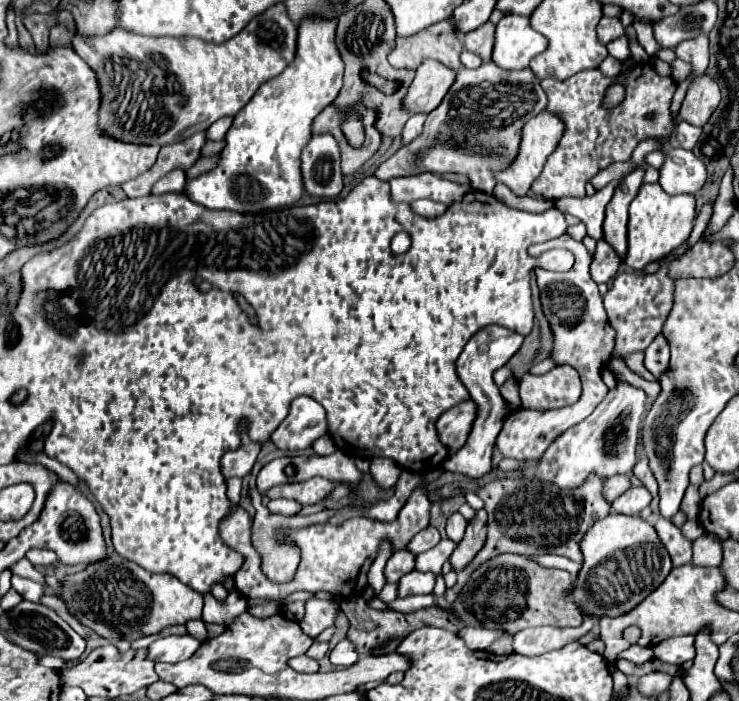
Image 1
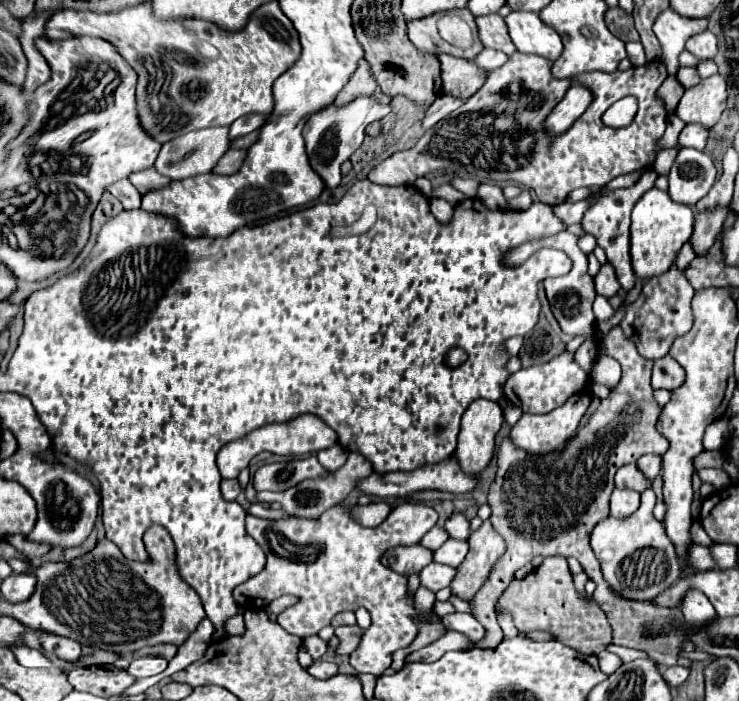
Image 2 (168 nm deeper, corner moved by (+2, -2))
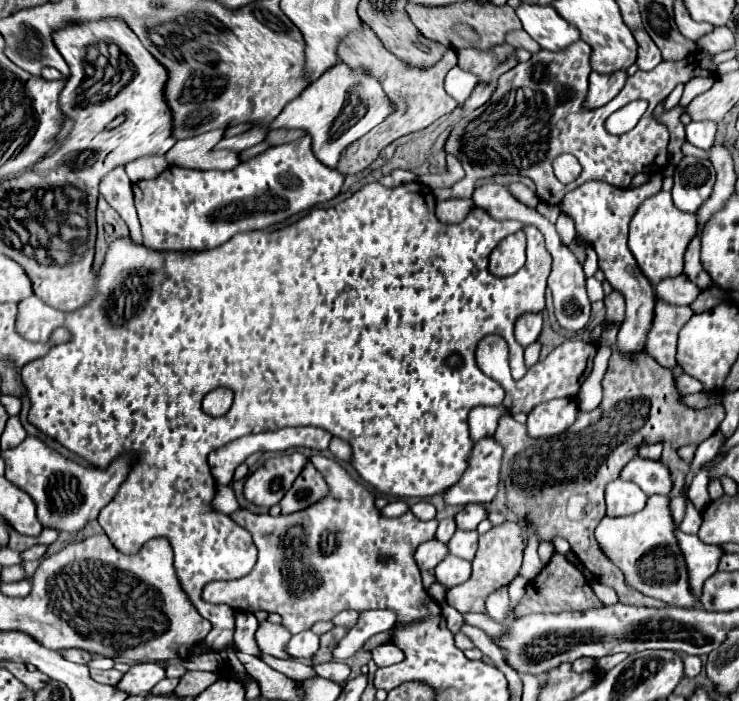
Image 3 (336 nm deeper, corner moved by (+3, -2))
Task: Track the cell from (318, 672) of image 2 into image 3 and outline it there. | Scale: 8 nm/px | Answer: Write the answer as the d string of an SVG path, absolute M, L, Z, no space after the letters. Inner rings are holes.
M336 660L326 662L326 664L318 664L314 668L316 668L318 676L322 676L326 680L332 680L332 682L338 682L338 684L346 682L348 674L350 674L350 668L344 662L336 662Z

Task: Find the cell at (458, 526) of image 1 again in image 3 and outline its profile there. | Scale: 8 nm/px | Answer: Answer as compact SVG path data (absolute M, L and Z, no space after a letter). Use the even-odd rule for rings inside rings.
M468 504L456 514L456 524L460 530L476 530L476 526L488 518L488 512L484 506Z

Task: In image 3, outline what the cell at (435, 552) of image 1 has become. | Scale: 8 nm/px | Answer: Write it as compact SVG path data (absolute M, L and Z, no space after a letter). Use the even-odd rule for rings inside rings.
M456 530L456 534L448 542L448 548L450 548L450 554L460 556L464 560L472 560L476 554L476 548L478 548L478 532L476 530L472 530L472 532Z

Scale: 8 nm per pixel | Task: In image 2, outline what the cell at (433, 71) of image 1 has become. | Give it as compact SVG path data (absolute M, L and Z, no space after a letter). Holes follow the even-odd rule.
M437 56L441 70L441 94L465 100L481 88L485 82L485 70L477 68L473 62L455 56Z

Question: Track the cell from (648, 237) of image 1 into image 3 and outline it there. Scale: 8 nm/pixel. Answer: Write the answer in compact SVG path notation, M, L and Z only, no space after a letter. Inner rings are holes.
M660 192L652 198L648 198L638 212L634 214L632 222L629 225L628 248L634 254L640 270L644 276L652 282L658 284L664 278L680 276L684 268L684 252L692 238L698 232L698 222L696 216L680 212L674 202L670 192Z

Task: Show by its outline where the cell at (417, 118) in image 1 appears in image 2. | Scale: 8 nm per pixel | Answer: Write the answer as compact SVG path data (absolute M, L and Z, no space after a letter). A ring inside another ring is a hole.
M439 96L439 98L435 98L435 102L427 108L427 112L425 112L423 120L421 120L421 128L423 128L423 130L431 128L433 124L437 124L439 118L443 118L445 114L453 112L455 108L459 108L461 102L463 102L463 100L455 100L455 98L449 98L449 96Z

